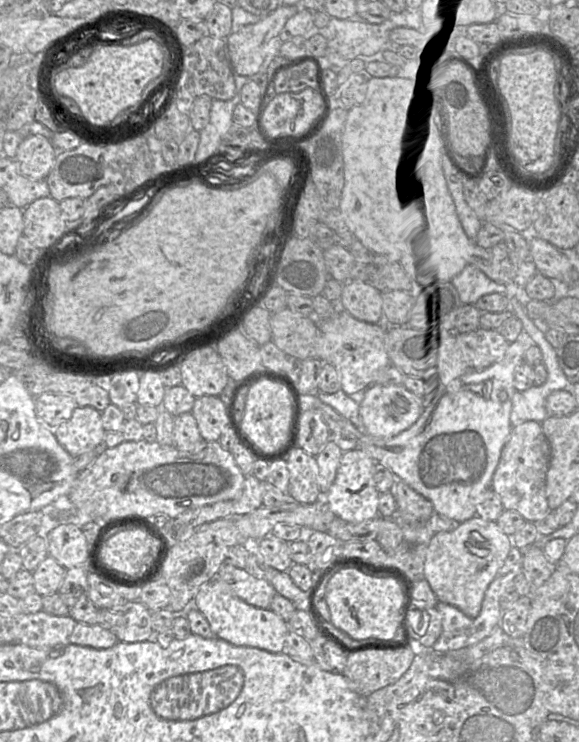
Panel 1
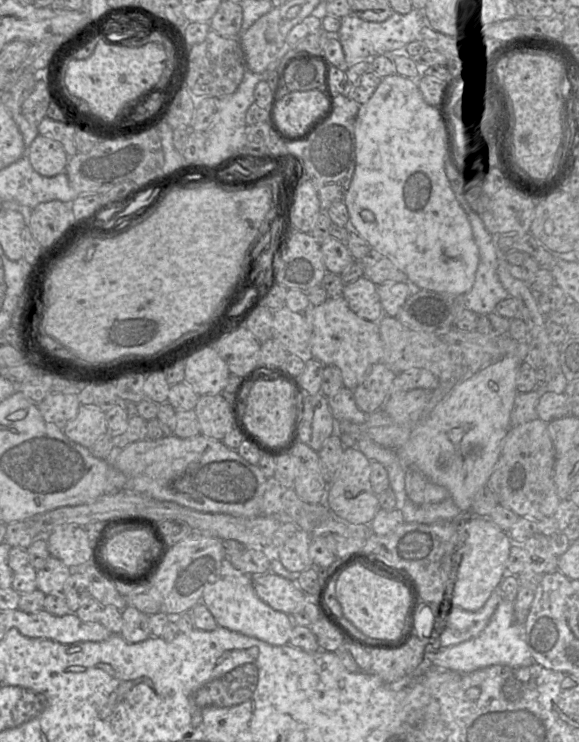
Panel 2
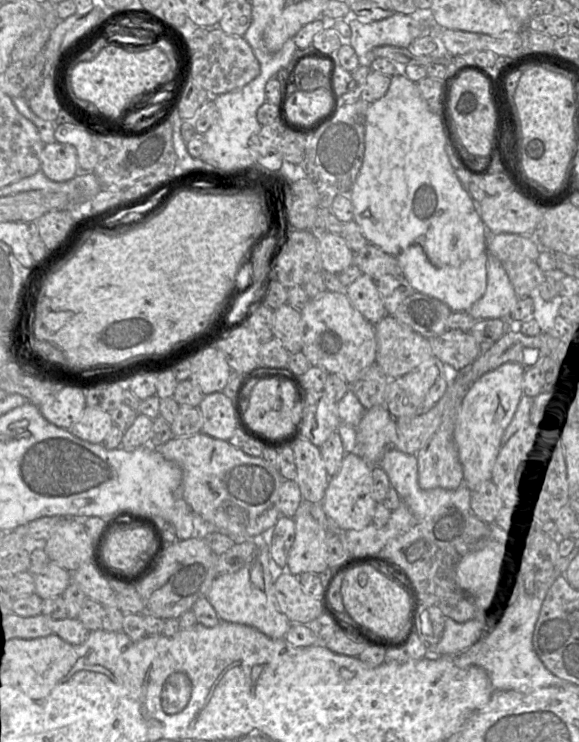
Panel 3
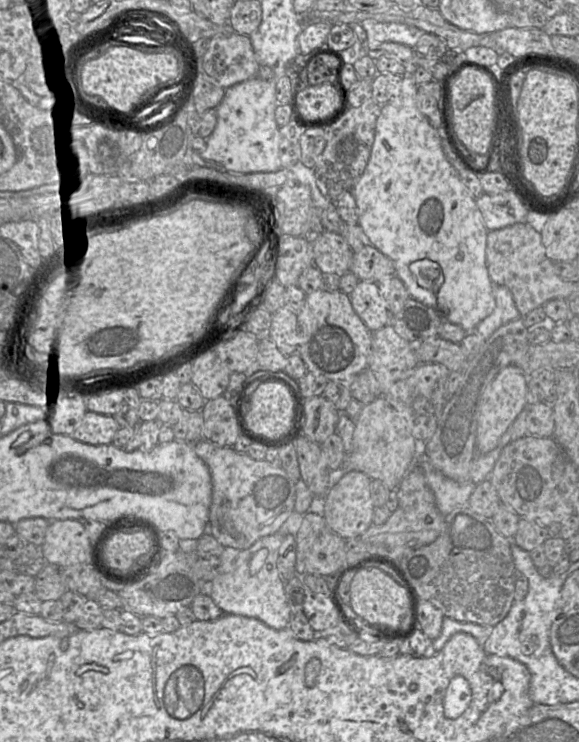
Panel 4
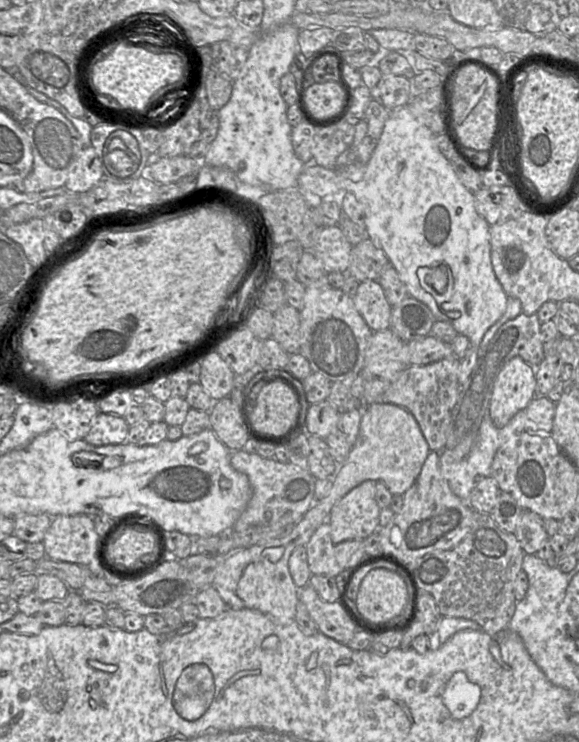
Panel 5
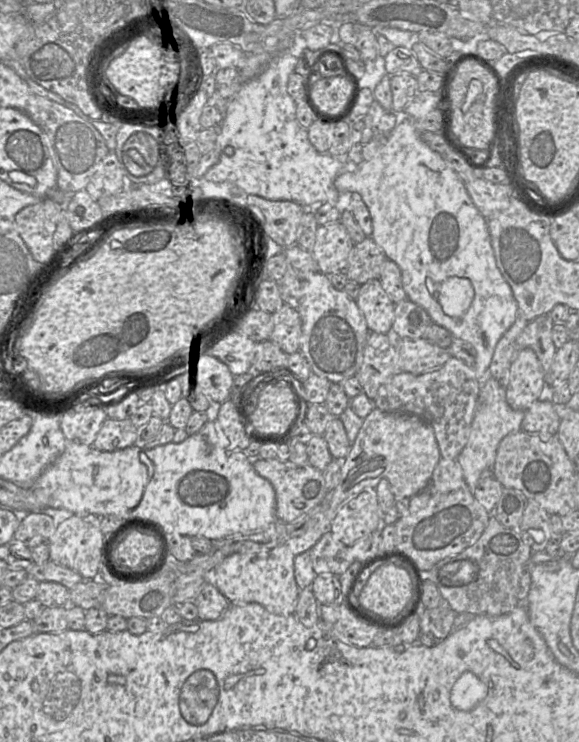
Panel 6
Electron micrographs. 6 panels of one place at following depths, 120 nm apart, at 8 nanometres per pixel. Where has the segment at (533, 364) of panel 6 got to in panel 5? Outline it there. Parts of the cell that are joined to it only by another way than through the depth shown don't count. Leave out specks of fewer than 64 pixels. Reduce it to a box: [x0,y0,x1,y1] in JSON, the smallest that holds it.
[489,357,536,428]

